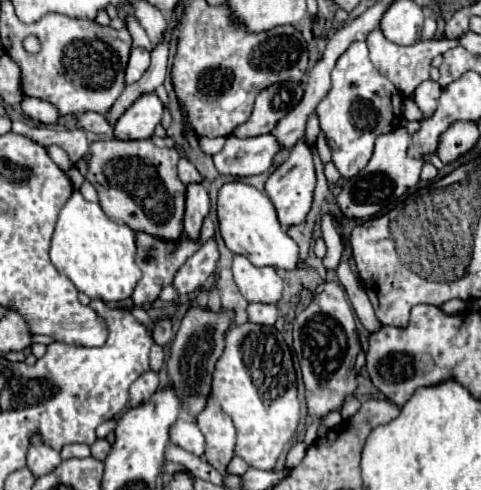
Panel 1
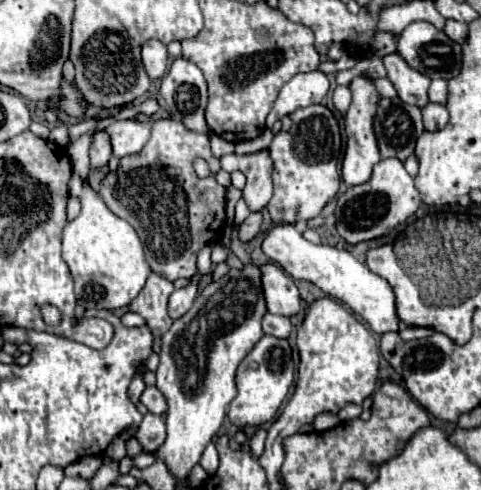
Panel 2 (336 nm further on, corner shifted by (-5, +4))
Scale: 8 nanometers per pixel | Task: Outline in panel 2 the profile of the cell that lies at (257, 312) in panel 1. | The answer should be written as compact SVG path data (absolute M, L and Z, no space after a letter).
M268 312L262 320L262 328L264 328L264 334L276 336L276 338L288 338L288 334L292 330L292 324L286 316L276 316L276 314Z

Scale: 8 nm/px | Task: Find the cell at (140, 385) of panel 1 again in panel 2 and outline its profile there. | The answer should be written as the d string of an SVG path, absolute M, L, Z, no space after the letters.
M148 386L142 396L140 396L140 402L156 416L162 416L166 412L166 398L164 394L156 388L156 386Z

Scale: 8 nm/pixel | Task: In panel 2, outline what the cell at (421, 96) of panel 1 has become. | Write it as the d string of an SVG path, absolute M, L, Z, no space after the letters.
M428 104L422 108L422 114L424 114L424 128L428 132L436 132L444 128L448 122L448 110L442 104Z

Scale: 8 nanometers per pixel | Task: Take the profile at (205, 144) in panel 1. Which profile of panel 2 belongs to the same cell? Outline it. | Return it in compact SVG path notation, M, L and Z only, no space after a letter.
M214 134L210 140L212 140L212 154L214 154L216 158L234 152L234 144L232 144L232 142L228 142L228 140L224 140L224 138L216 136L216 134Z

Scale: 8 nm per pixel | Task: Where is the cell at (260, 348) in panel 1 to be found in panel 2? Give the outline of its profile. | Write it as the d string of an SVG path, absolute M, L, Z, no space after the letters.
M262 336L260 342L242 360L238 368L238 374L236 374L238 394L230 402L230 408L228 408L230 422L236 426L262 426L270 422L276 416L280 404L283 404L289 395L290 388L294 384L294 373L292 348L288 340Z

